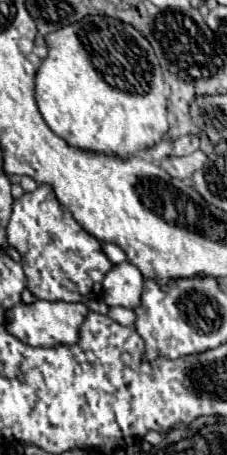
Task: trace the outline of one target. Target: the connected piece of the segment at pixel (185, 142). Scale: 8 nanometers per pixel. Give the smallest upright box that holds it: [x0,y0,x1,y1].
[173,135,201,155]

